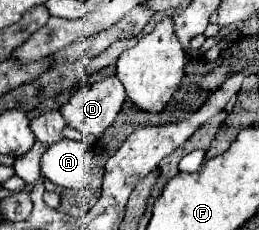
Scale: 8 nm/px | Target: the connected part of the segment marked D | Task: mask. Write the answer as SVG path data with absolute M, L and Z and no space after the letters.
M106 77L76 91L60 111L68 125L80 129L84 135L100 137L114 123L124 99L124 85L116 77Z

